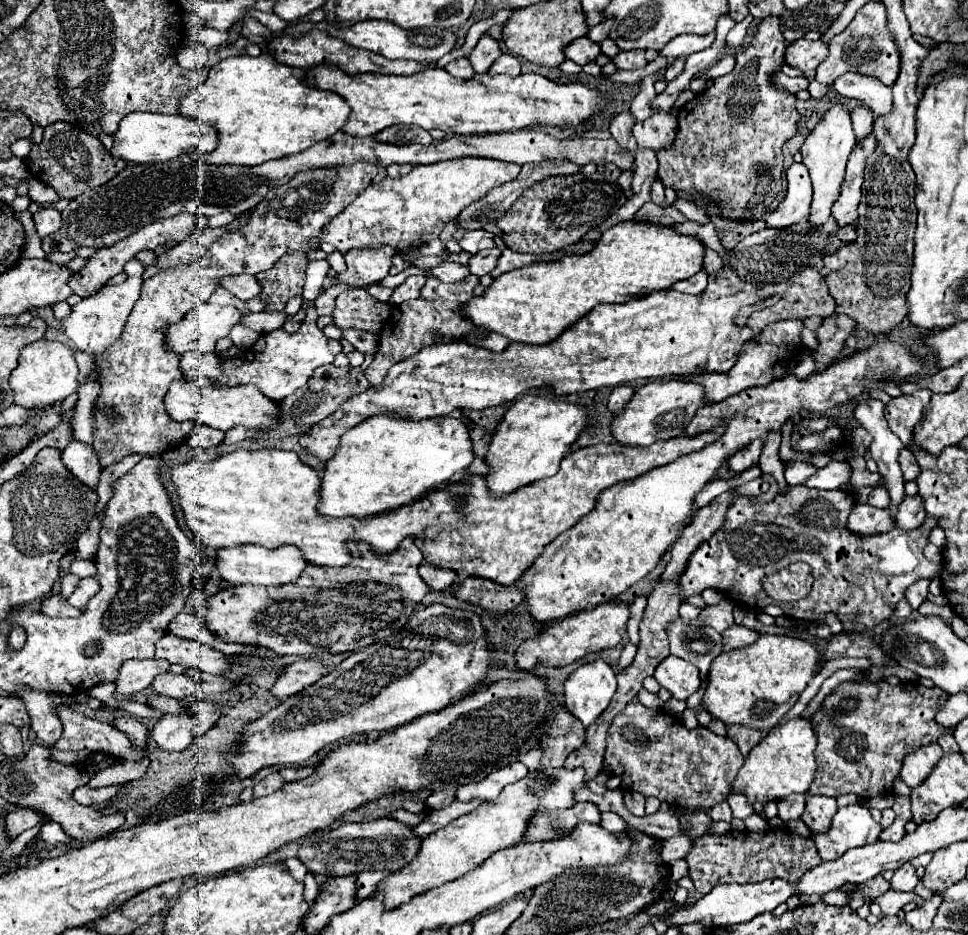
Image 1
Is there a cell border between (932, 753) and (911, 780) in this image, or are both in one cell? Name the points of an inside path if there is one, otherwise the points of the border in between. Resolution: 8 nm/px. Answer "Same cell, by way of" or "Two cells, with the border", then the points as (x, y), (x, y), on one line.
Same cell, by way of (926, 762)

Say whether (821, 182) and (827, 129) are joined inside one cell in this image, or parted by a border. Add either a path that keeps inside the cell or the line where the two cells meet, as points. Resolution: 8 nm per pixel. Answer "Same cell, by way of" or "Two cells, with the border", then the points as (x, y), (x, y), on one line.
Same cell, by way of (822, 155)

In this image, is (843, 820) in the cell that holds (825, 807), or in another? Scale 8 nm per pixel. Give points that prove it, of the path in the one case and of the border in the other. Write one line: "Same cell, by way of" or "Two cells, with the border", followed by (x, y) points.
Two cells, with the border (812, 836), (826, 834), (828, 833), (828, 831), (830, 831), (834, 815), (836, 815), (839, 807)

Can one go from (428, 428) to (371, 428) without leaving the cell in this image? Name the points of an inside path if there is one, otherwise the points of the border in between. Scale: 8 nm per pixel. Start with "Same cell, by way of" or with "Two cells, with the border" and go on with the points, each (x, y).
Same cell, by way of (381, 428)

